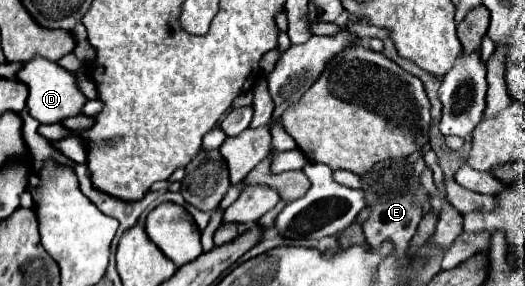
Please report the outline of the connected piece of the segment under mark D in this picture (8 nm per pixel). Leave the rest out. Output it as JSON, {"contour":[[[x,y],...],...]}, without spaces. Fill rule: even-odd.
{"contour":[[[33,57],[31,61],[23,63],[23,67],[17,71],[17,81],[27,85],[29,97],[27,97],[27,109],[29,115],[35,117],[39,123],[61,123],[65,117],[79,115],[81,107],[85,105],[85,95],[77,89],[73,73],[67,69],[59,67],[57,63],[43,59],[43,57]]]}

